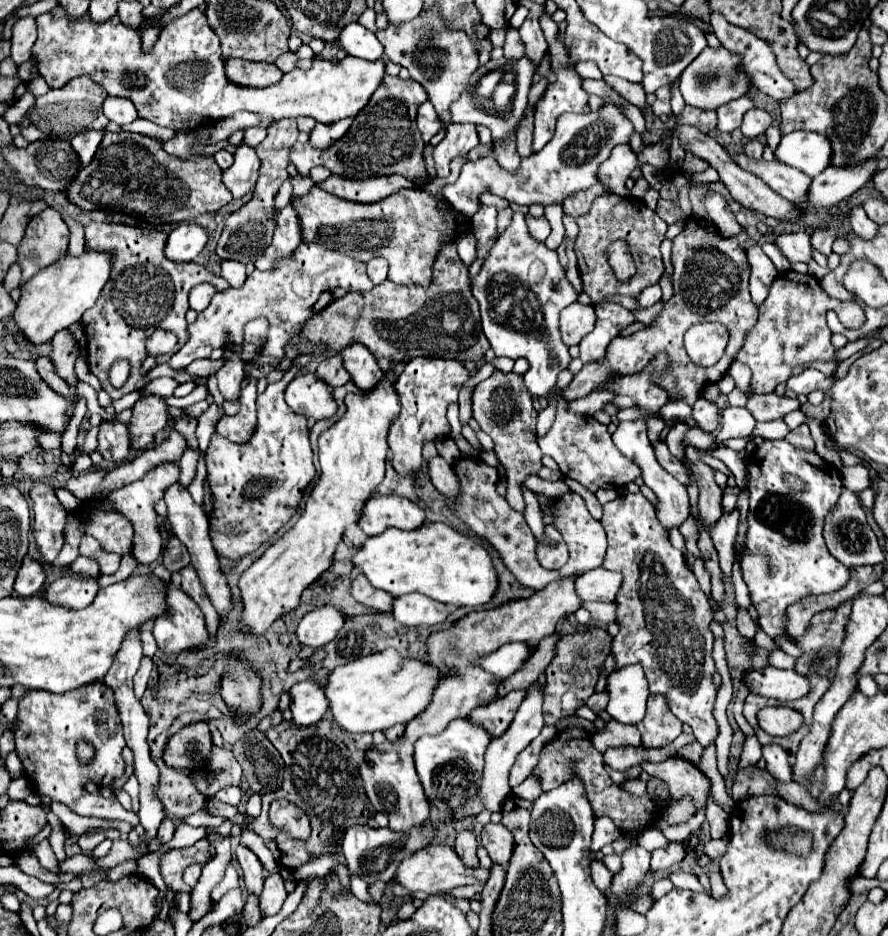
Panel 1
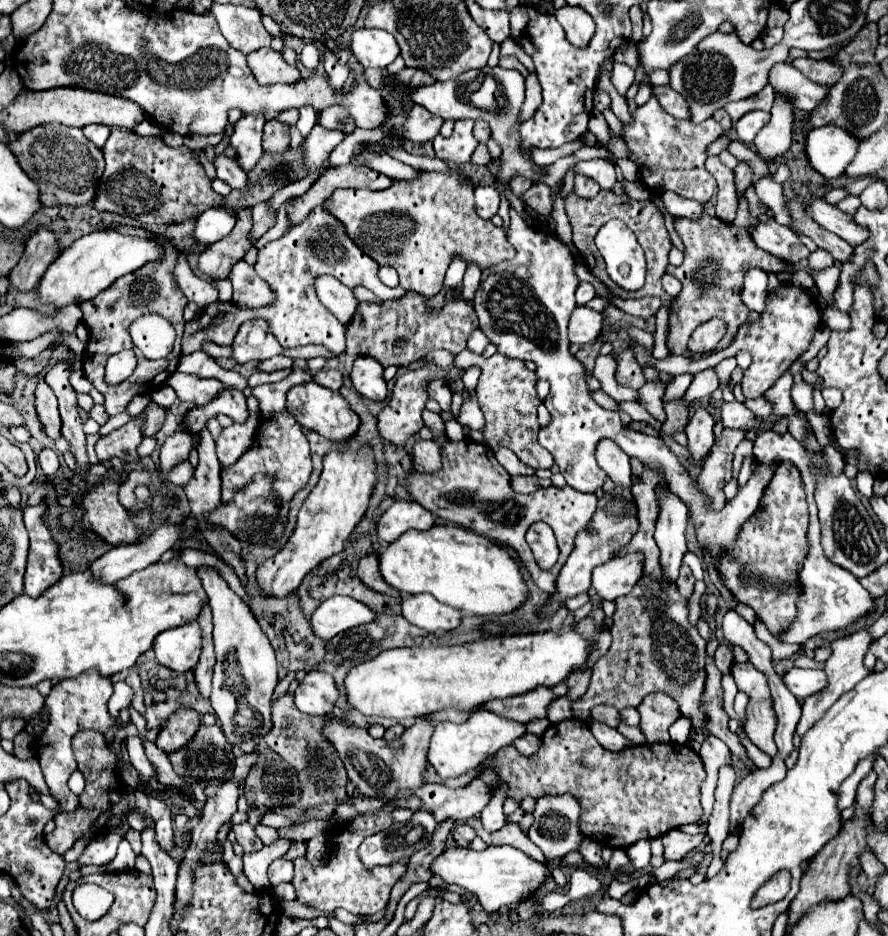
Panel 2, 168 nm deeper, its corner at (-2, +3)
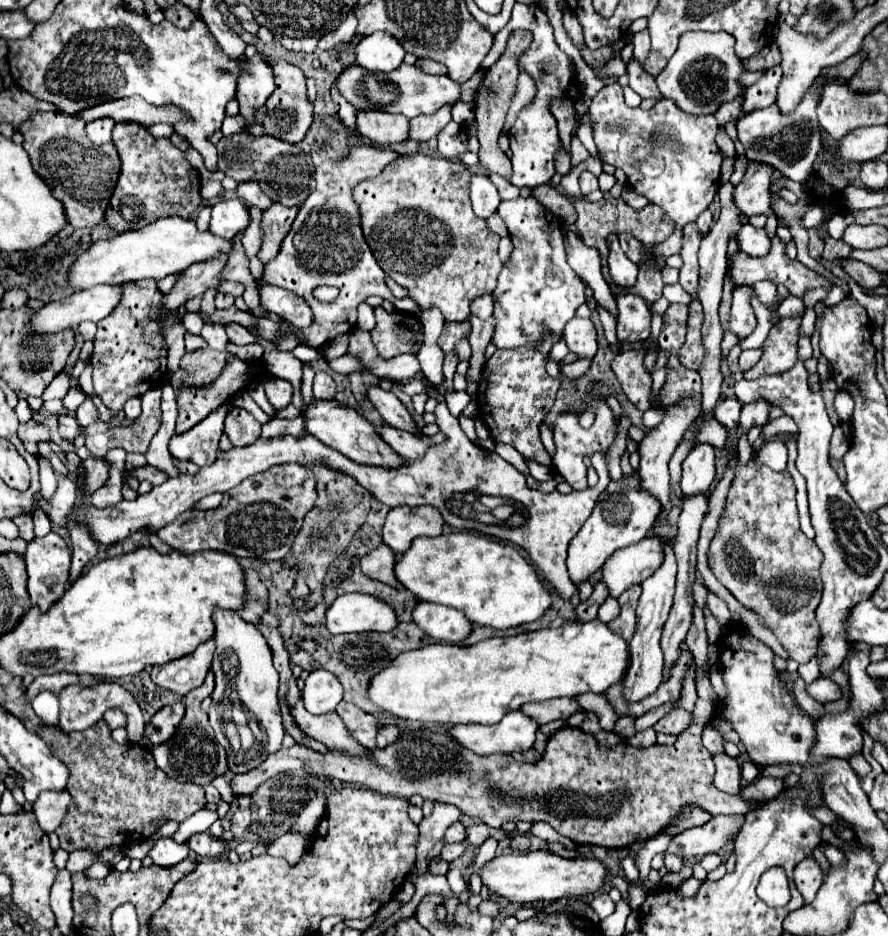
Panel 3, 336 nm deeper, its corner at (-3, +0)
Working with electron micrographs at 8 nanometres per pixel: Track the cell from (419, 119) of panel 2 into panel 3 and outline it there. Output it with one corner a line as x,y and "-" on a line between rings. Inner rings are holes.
440,107
440,111
432,115
418,115
410,119
410,139
426,141
436,137
450,123
450,107

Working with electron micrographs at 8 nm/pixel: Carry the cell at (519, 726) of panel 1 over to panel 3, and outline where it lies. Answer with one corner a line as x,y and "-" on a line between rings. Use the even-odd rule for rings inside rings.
434,803
434,813
430,817
424,817
418,825
420,829
420,837
418,837
418,843
416,843
416,877
422,875
426,871
426,855
428,851
434,847
436,841
440,841
444,837
444,831
456,823
460,819
460,811
458,807
454,805
446,805
446,803

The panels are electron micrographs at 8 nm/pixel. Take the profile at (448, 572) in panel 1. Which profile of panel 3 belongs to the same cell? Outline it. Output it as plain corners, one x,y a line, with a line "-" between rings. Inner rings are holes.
478,533
418,537
396,563
398,581
418,599
460,609
472,623
512,629
538,621
552,605
550,591
534,567
506,543

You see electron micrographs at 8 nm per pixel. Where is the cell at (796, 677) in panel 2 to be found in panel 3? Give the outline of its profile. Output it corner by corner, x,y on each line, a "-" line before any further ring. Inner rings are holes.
816,679
806,687
806,691
818,701
818,703
830,703
842,697
842,689
832,679

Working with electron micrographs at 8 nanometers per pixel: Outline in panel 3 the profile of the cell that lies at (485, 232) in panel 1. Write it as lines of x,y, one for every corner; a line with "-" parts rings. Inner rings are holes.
486,175
470,177
470,203
474,213
482,219
488,219
492,213
496,213
496,207
500,205
498,189

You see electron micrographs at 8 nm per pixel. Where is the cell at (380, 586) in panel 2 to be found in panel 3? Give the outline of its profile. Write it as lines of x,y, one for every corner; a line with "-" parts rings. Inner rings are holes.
380,545
376,551
368,553
366,557
362,557
360,561
362,565
362,573
370,579
382,581
386,585
392,585
396,589
402,589
402,583
396,579
394,575
394,565
396,565
396,555
388,545

